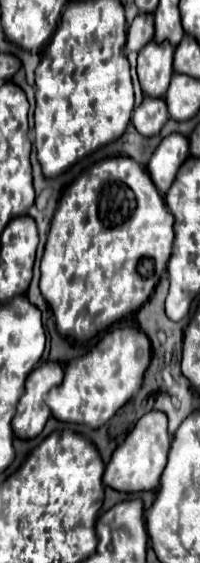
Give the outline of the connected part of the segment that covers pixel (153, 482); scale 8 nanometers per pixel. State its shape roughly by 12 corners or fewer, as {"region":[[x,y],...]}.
{"region":[[145,413],[113,451],[103,483],[155,491],[167,465],[167,415]]}

